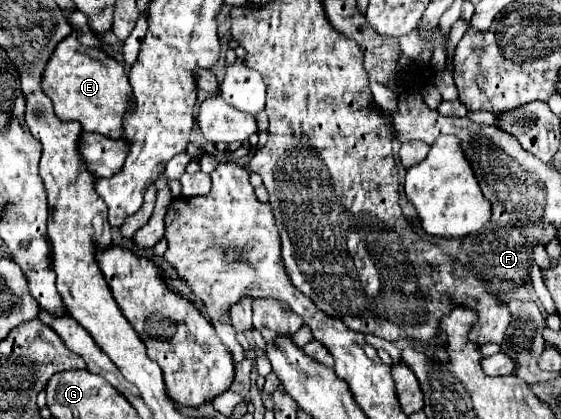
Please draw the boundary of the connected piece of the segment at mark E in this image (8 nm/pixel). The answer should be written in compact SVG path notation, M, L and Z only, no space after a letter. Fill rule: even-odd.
M75 31L51 53L41 75L41 91L53 101L53 109L59 119L77 121L83 131L95 131L111 139L121 137L123 115L131 97L125 67L99 47L79 45Z

